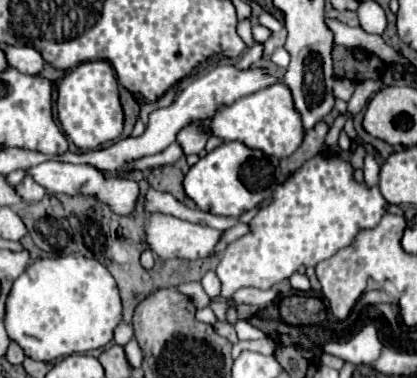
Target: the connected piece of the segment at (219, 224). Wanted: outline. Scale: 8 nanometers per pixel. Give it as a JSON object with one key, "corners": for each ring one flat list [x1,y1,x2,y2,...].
{"corners":[[148,188,148,192,144,194,144,210,172,214,180,220,212,226,220,232,238,224,238,220,230,218,230,216,214,216,214,214,206,214,202,210,190,210,188,206,182,206,182,202,178,202,170,192,162,192,162,190,156,190,156,188]]}

